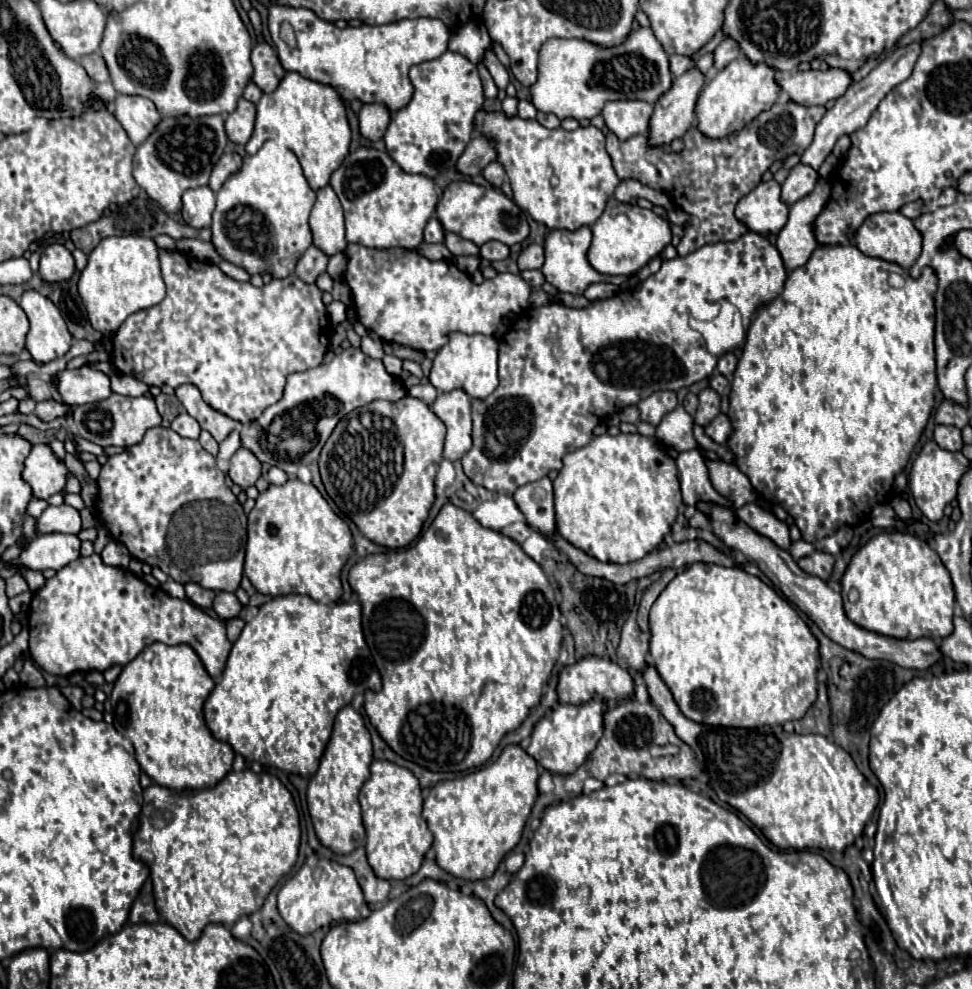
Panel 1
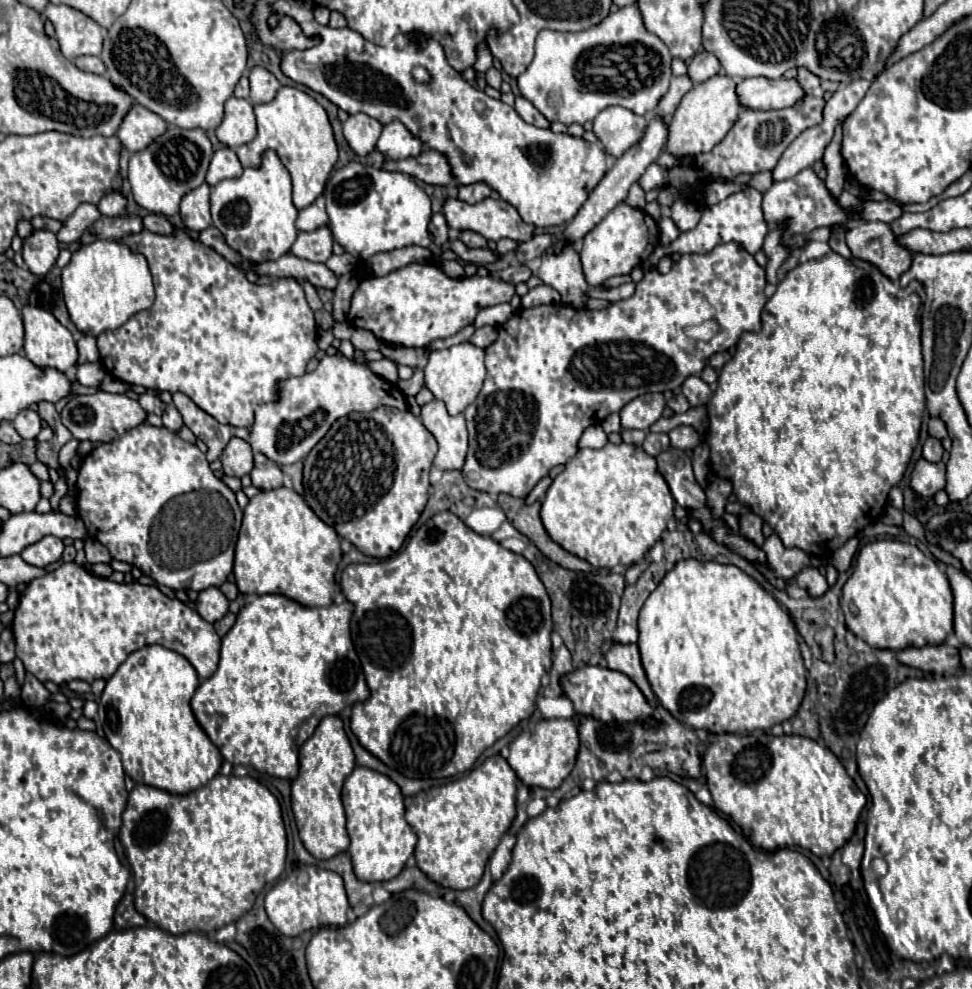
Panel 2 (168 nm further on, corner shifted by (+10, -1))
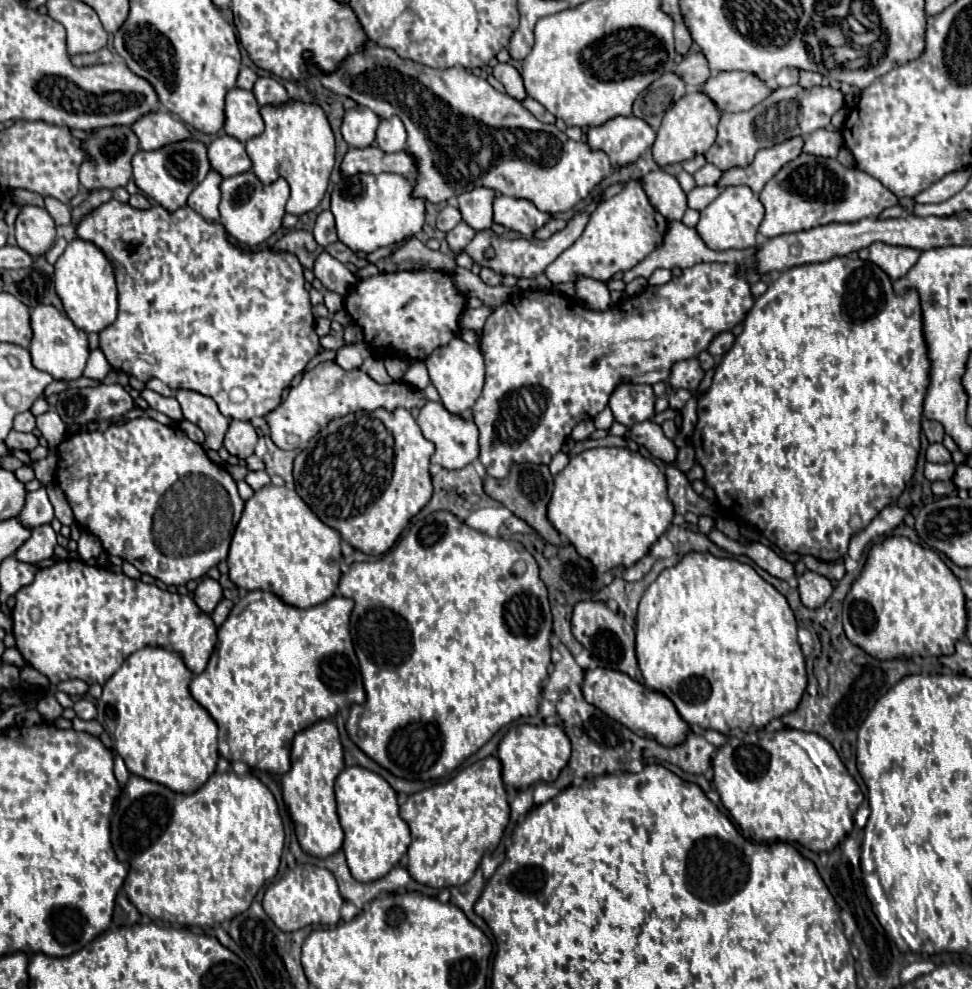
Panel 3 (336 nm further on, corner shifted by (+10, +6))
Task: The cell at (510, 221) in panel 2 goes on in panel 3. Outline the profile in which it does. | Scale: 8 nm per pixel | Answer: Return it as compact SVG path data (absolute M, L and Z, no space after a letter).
M496 196L492 208L496 224L502 224L506 230L514 230L524 236L532 236L534 230L542 228L550 220L550 214L536 210L536 206L528 200Z

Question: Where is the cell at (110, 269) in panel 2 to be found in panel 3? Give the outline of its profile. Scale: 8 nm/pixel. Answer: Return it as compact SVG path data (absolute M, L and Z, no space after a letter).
M76 238L68 242L68 248L54 264L54 286L64 304L68 318L74 322L76 328L84 332L100 332L102 328L110 326L116 320L118 304L116 304L116 278L112 264L108 262L106 254L88 240Z

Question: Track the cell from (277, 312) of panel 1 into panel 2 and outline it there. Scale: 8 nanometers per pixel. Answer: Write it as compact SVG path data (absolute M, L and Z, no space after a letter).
M174 227L174 231L170 235L158 235L152 233L148 229L142 229L140 233L132 233L126 235L122 239L118 239L120 243L128 245L134 253L140 253L146 257L150 273L154 277L154 285L156 285L156 303L150 309L138 311L134 313L122 327L114 329L114 331L104 331L100 333L98 339L98 351L100 351L100 363L106 367L106 371L110 375L114 375L116 379L130 383L130 385L142 385L146 389L162 389L162 391L170 391L170 393L184 393L188 395L200 409L204 409L206 413L210 413L216 421L232 425L232 427L250 427L254 423L254 411L264 405L264 403L274 403L278 399L278 383L290 377L300 377L306 371L308 361L316 355L318 345L316 345L316 323L314 323L314 313L308 307L304 289L298 281L294 279L276 279L268 285L256 285L250 283L246 279L246 273L242 269L238 269L236 265L228 263L222 255L218 255L212 247L206 247L204 243L192 239L188 235L186 229L178 229Z

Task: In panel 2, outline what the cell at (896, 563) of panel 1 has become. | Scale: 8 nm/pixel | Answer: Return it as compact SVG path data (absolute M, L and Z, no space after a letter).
M878 539L872 543L866 543L858 557L856 567L850 579L846 581L842 589L842 613L846 619L846 627L864 643L868 643L874 649L892 649L902 651L908 647L924 647L924 641L928 645L940 645L952 635L954 631L954 609L952 609L954 597L948 583L948 577L940 571L940 567L926 557L918 547L894 539Z

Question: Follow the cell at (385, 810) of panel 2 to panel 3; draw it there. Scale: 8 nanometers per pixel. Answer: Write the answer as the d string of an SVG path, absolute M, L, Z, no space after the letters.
M350 766L344 768L336 778L336 802L340 824L346 834L342 850L352 876L358 882L372 882L386 876L400 862L412 842L410 828L400 818L394 788L382 776L362 766Z

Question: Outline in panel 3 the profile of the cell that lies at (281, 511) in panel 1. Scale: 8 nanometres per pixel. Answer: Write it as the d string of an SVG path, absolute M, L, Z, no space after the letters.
M268 484L246 500L232 536L228 568L230 580L244 590L268 590L290 606L310 608L334 596L340 560L340 532L320 522L294 490Z

